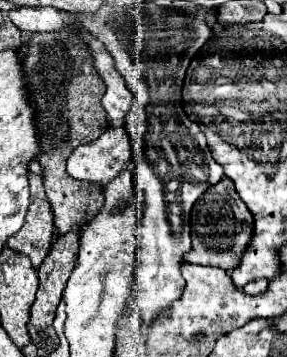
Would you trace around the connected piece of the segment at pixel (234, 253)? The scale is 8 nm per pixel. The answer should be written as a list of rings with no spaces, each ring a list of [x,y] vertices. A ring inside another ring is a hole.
[[[208,188],[200,200],[194,204],[194,212],[190,216],[190,234],[192,234],[192,250],[184,256],[186,262],[200,264],[200,266],[216,266],[232,272],[238,266],[238,258],[242,258],[242,250],[246,250],[246,242],[250,242],[252,234],[252,216],[246,204],[240,202],[234,190],[210,192]]]

